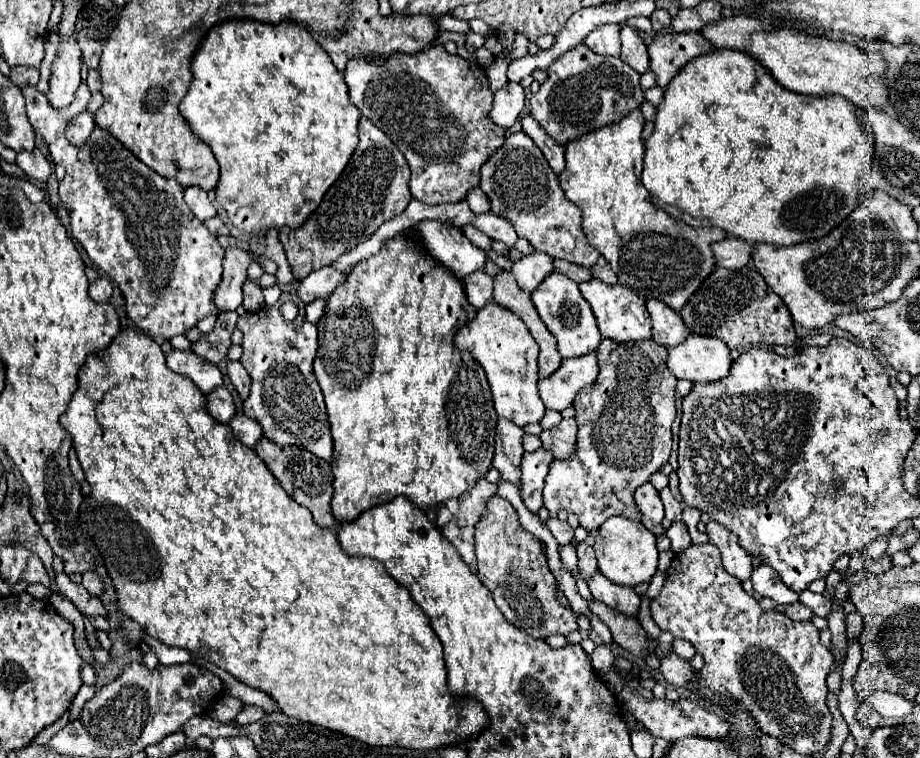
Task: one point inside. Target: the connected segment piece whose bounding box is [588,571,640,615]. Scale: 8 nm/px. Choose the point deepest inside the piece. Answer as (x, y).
(624, 599)

